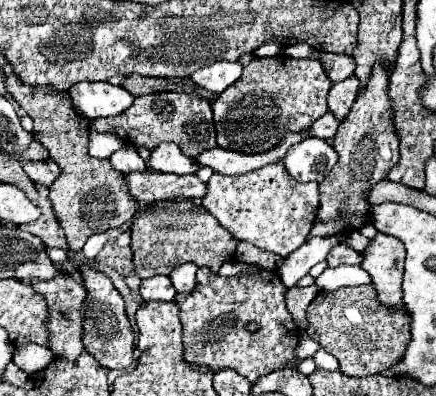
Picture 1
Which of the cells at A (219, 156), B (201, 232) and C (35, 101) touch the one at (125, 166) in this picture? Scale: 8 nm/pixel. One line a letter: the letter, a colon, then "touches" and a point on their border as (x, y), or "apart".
A: apart
B: apart
C: touches (114, 168)

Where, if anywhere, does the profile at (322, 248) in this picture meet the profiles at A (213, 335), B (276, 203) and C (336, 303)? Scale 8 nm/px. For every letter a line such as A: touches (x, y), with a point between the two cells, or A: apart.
A: touches (280, 279)
B: touches (298, 247)
C: apart

